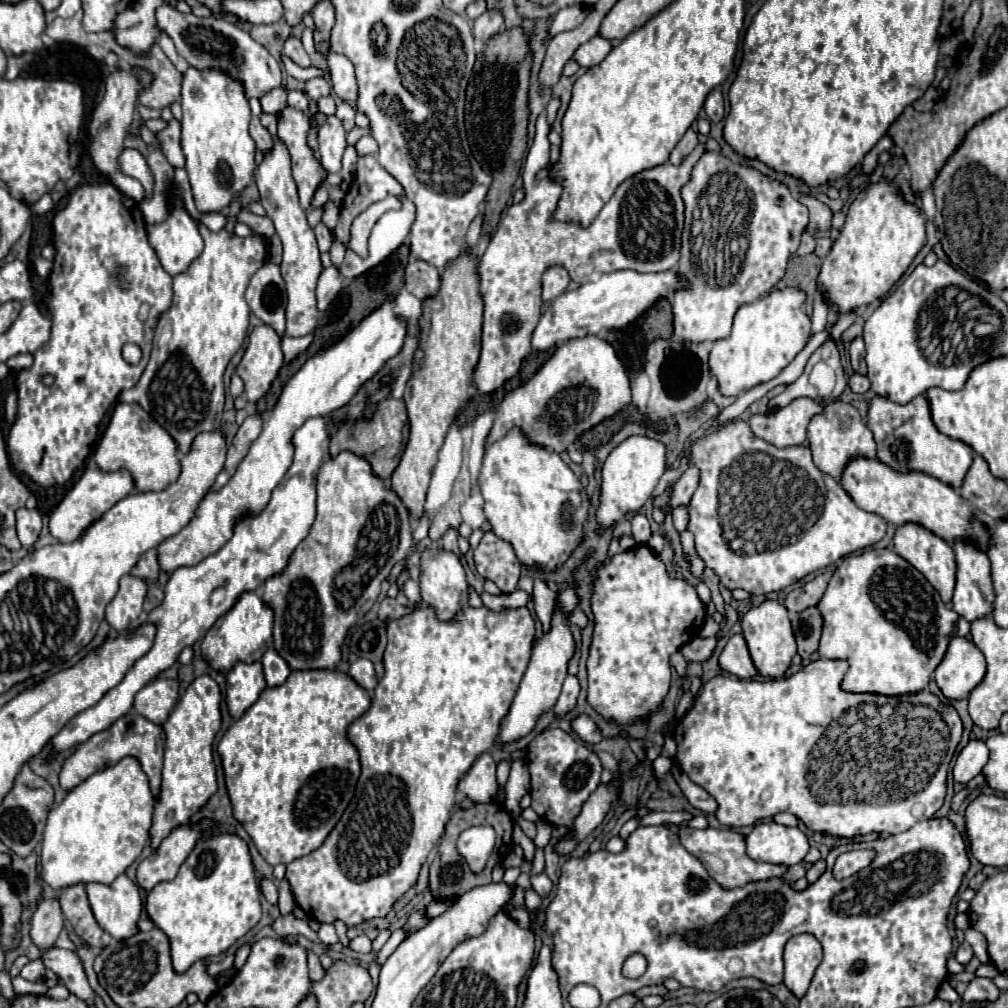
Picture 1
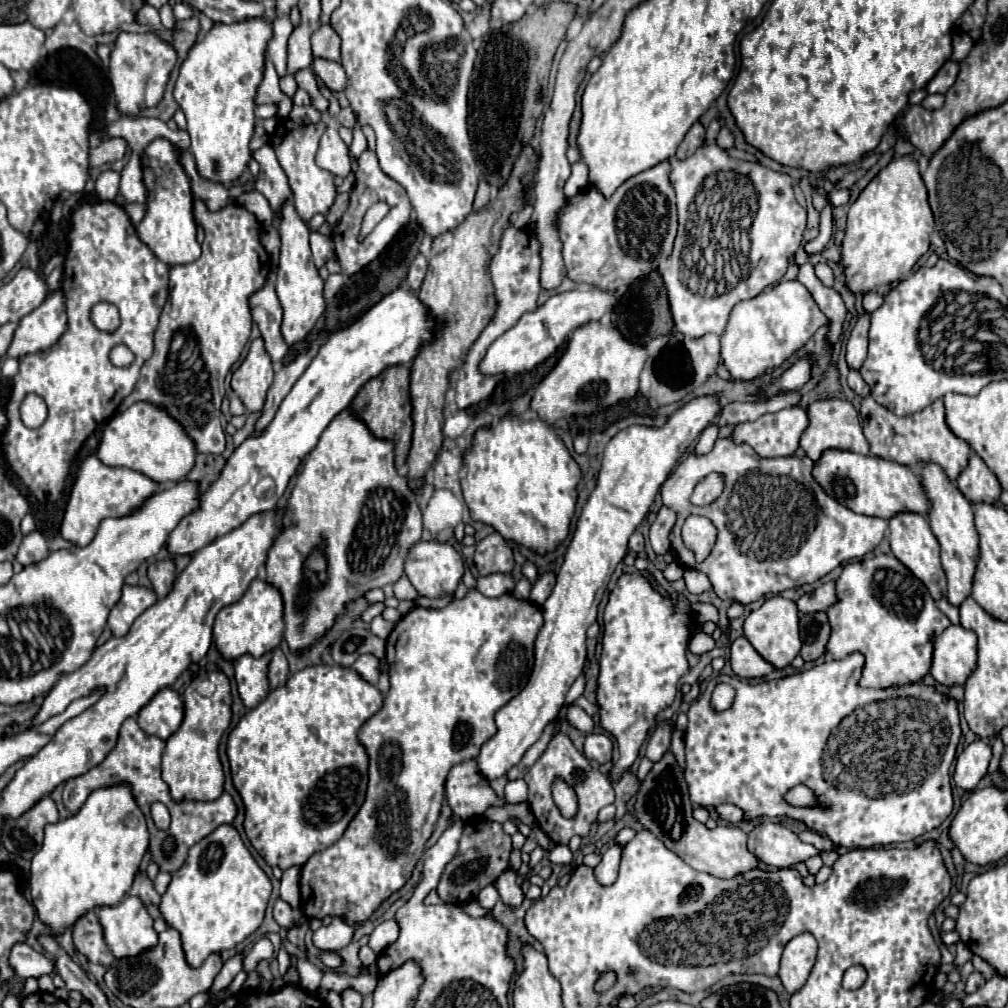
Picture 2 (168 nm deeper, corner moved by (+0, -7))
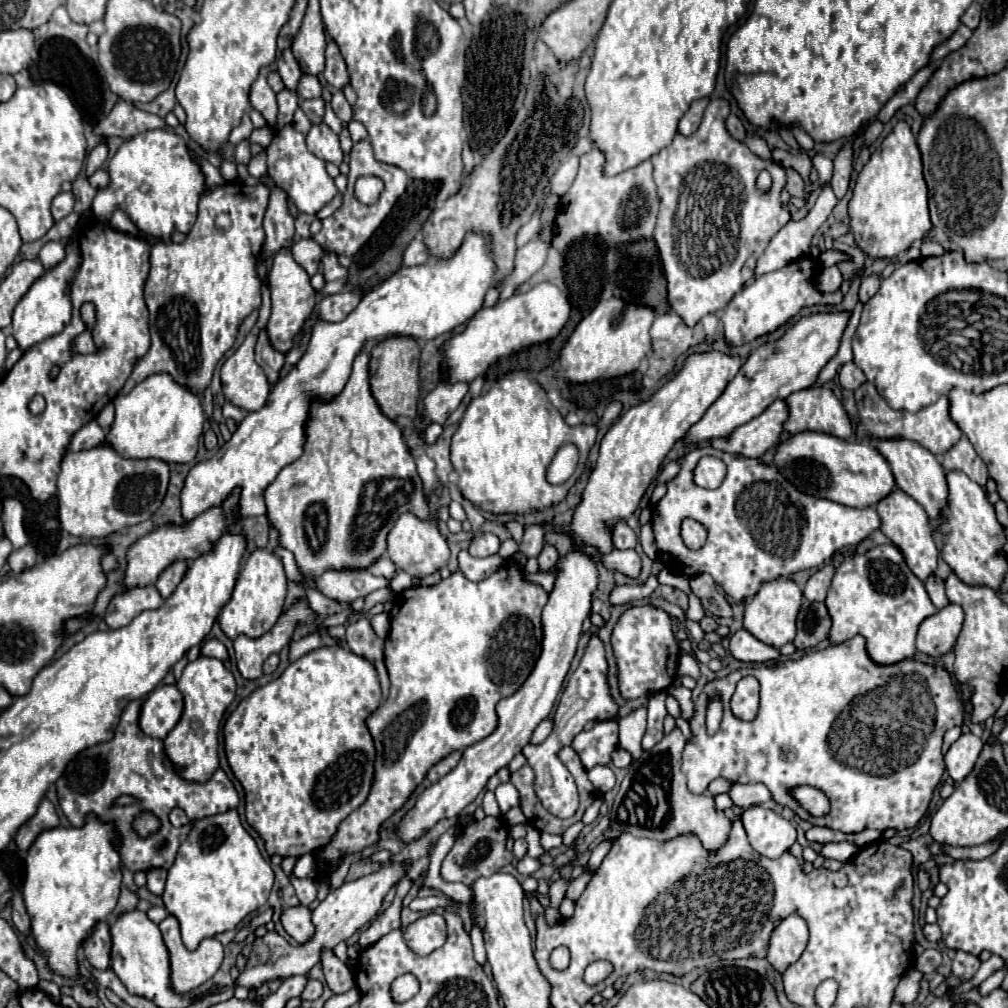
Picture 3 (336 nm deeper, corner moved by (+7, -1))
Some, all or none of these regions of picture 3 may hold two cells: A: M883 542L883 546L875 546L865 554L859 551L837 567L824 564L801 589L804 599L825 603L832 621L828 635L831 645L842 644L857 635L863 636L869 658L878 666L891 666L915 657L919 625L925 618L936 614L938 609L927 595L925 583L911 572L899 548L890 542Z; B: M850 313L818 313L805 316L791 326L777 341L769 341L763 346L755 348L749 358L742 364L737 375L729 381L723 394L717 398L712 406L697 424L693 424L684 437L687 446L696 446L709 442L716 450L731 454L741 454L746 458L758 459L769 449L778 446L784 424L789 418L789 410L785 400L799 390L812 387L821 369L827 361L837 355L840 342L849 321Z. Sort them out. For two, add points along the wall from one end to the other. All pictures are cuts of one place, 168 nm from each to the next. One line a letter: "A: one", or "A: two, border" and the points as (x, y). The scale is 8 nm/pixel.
A: two, border (836, 567), (830, 584), (824, 601)
B: two, border (784, 400), (775, 399), (755, 417), (739, 425), (725, 436), (714, 437), (709, 442)

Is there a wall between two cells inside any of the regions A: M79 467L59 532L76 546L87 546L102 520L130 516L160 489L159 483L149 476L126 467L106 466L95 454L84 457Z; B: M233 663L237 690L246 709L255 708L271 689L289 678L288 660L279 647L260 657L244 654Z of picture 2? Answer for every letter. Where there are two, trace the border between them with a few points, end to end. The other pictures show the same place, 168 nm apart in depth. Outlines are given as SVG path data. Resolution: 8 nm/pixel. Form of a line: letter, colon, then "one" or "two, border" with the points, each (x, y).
A: one
B: two, border (273, 651), (267, 672), (268, 687), (270, 689)

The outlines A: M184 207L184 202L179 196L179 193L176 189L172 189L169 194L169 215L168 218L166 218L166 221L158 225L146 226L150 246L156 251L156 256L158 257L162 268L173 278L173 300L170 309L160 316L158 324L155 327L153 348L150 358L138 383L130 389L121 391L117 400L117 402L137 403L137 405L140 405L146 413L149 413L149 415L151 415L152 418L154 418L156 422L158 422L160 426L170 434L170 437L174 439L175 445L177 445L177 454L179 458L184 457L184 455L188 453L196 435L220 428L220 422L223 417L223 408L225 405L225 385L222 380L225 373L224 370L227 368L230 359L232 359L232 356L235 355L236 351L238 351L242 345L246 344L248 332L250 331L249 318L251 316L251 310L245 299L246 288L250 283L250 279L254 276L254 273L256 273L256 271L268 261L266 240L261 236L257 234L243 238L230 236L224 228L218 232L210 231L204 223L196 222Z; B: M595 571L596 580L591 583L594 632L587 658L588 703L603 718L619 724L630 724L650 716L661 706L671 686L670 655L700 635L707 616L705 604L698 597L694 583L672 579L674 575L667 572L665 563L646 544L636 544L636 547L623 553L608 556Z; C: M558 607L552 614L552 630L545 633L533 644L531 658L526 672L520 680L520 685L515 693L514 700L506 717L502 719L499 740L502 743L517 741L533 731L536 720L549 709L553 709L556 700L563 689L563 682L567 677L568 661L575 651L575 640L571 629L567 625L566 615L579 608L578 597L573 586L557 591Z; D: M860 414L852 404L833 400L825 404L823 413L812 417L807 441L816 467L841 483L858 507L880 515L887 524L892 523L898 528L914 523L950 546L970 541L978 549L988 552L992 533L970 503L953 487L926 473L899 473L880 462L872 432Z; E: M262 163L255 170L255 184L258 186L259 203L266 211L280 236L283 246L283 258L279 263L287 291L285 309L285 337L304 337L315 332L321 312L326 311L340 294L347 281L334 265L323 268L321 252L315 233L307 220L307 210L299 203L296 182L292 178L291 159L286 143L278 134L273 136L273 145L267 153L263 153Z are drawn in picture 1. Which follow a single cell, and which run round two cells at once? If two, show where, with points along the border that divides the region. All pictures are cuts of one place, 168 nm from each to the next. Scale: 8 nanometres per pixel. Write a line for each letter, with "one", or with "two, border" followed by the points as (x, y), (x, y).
A: two, border (197, 222), (196, 225), (202, 238), (203, 249), (183, 272), (172, 277)
B: one
C: one
D: two, border (877, 458), (866, 459), (860, 456), (853, 459), (845, 467), (839, 482)
E: two, border (323, 268), (317, 278), (314, 292), (316, 308), (320, 312)

